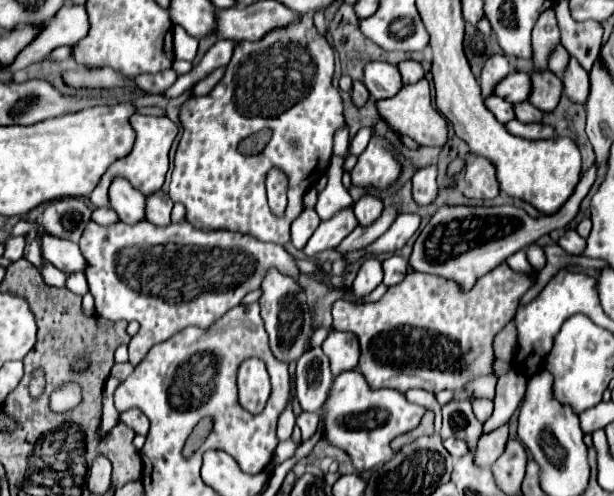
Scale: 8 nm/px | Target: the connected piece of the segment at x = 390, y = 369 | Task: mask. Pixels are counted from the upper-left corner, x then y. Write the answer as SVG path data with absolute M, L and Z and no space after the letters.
M500 264L482 278L470 290L460 290L452 280L410 272L404 282L386 290L386 294L372 304L350 304L336 300L332 306L332 326L346 330L360 340L360 362L358 368L364 374L370 388L392 388L408 392L410 388L422 388L428 392L440 390L462 390L478 376L494 376L494 338L514 318L520 298L536 284L536 278L524 272L510 270L508 264Z

